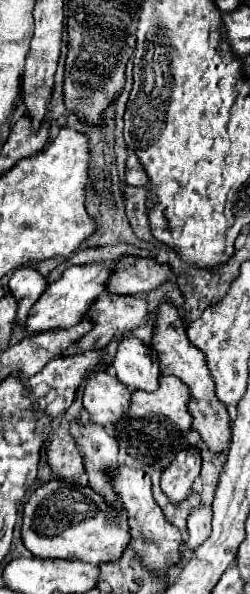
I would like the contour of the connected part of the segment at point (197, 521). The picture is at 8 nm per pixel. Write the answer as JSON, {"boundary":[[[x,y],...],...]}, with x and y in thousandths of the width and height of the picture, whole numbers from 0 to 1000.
{"boundary":[[[784,855],[752,869],[752,923],[800,923],[840,902],[840,879],[848,879],[848,855]]]}

